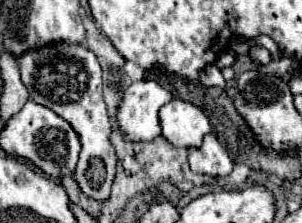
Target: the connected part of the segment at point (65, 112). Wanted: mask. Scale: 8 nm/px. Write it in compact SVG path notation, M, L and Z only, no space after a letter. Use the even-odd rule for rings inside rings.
M59 41L59 43L39 47L39 49L25 51L23 55L19 55L17 63L19 63L19 71L21 71L21 81L31 93L29 99L39 105L45 105L51 111L55 111L57 115L61 115L79 133L81 153L79 153L79 163L77 163L73 177L77 179L81 191L97 201L105 201L109 187L111 187L111 181L115 177L117 157L115 157L115 149L109 141L109 133L111 133L113 123L107 115L107 107L103 101L101 65L99 65L95 53L79 43ZM93 157L101 159L105 165L105 179L101 181L99 187L93 187L91 179L87 177L89 161Z

